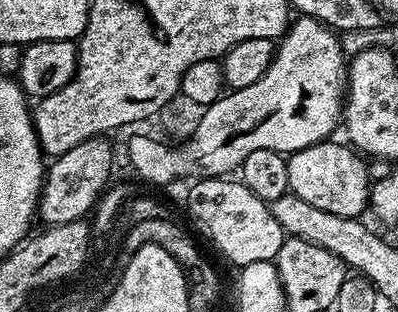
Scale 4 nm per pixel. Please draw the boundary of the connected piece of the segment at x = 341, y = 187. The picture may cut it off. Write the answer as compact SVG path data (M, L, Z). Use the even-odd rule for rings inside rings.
M335 142L314 143L286 156L289 191L290 194L301 197L301 201L317 205L317 209L337 213L337 217L357 219L364 214L363 210L365 212L368 210L373 180L367 171L364 156L346 142L343 142L344 144Z

